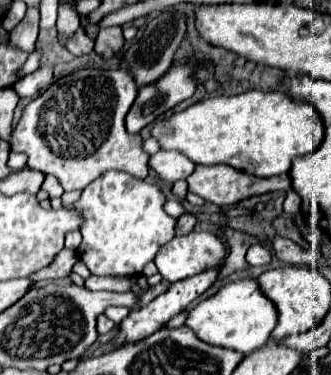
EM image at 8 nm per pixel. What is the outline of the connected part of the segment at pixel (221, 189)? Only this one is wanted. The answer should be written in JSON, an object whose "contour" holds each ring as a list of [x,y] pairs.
{"contour":[[[216,164],[216,166],[196,166],[196,170],[188,176],[188,190],[198,194],[200,198],[204,198],[206,202],[212,202],[216,206],[232,206],[240,200],[246,200],[250,196],[260,196],[266,192],[276,192],[276,190],[290,190],[290,176],[282,174],[282,176],[272,176],[272,178],[256,178],[248,172],[236,170],[228,164]]]}

